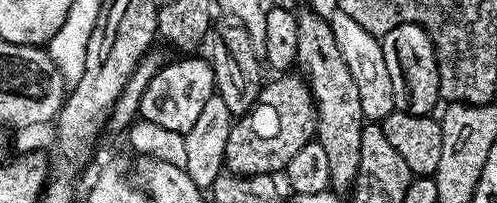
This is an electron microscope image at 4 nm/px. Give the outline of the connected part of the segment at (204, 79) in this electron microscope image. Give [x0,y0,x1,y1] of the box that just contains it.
[140,57,215,132]

